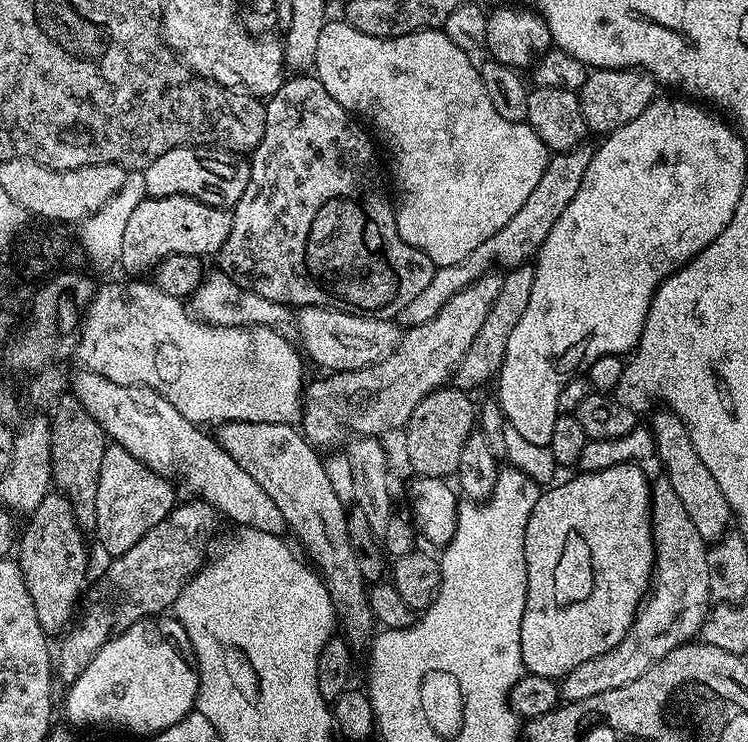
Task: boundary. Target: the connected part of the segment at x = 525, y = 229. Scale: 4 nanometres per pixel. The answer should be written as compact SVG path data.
M588 146L578 147L570 152L555 153L549 159L538 186L534 186L533 192L530 193L530 198L522 202L518 214L514 214L514 218L510 218L510 222L506 222L506 226L502 226L502 230L498 230L494 238L486 238L486 242L482 242L482 246L478 246L478 250L474 250L462 262L437 268L434 278L430 278L430 286L426 286L426 290L422 290L422 294L418 294L418 298L414 298L414 302L410 302L410 306L400 312L399 323L411 326L430 322L438 314L438 310L442 310L442 306L450 302L450 298L463 292L464 288L474 283L479 276L491 273L495 264L504 268L503 270L527 265L535 257L542 242L546 242L546 234L550 234L554 222L562 218L562 210L566 210L566 206L570 206L574 199L574 194L578 194L578 186L582 186L582 178L586 175L586 166L590 166L592 154L593 149Z

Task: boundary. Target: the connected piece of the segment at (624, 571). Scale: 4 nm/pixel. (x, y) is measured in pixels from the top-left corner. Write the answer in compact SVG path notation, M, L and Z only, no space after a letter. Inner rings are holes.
M639 463L611 466L597 472L581 471L573 480L564 480L545 487L540 497L534 502L534 510L530 510L530 518L526 522L524 549L526 550L526 574L528 575L528 593L526 594L526 610L522 614L522 660L525 673L534 676L545 676L551 680L562 678L574 666L582 666L582 662L590 662L590 658L598 658L614 646L618 646L635 622L637 613L646 599L652 583L654 571L654 539L652 535L652 484L650 476L643 472Z

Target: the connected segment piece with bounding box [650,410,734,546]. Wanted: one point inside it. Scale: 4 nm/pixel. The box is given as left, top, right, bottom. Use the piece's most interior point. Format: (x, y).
(693, 481)

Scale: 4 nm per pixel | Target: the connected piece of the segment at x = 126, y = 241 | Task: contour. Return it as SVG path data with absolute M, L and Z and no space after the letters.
M148 196L138 207L130 213L126 222L126 231L122 237L122 254L120 255L119 267L125 268L127 275L132 278L140 278L151 273L161 260L174 254L190 254L201 258L219 253L220 247L226 242L226 234L230 234L231 211L218 206L206 206L206 202L198 202L189 196L167 196L166 198L154 198Z

